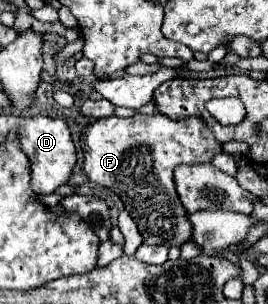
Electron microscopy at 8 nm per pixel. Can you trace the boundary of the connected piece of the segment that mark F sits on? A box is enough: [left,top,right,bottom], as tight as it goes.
[82,115,220,247]

